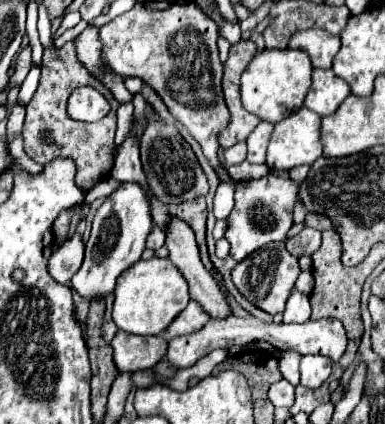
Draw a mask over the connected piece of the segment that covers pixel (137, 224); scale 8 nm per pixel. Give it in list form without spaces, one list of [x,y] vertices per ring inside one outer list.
[[[122,184],[116,192],[112,192],[106,198],[106,202],[98,208],[94,216],[92,232],[86,242],[84,262],[70,280],[72,290],[76,290],[88,302],[112,294],[118,276],[140,260],[150,230],[152,230],[152,222],[150,222],[150,204],[146,202],[146,192],[138,184]]]

